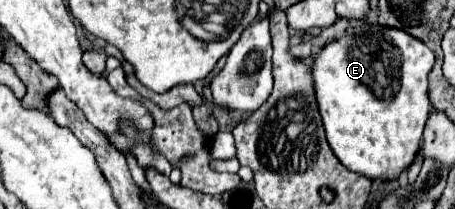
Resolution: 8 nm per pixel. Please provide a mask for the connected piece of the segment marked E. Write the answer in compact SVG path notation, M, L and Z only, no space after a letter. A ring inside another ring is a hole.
M356 23L346 35L330 41L314 55L312 77L326 139L336 157L350 169L370 179L394 179L404 171L422 145L422 131L428 119L428 73L434 67L434 53L410 33L378 23Z

